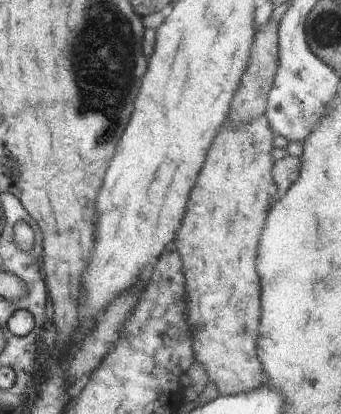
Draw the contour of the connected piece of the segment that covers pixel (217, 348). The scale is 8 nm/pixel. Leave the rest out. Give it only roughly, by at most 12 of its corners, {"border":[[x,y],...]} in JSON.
{"border":[[260,26],[174,246],[219,396],[267,382],[256,246],[278,187]]}

